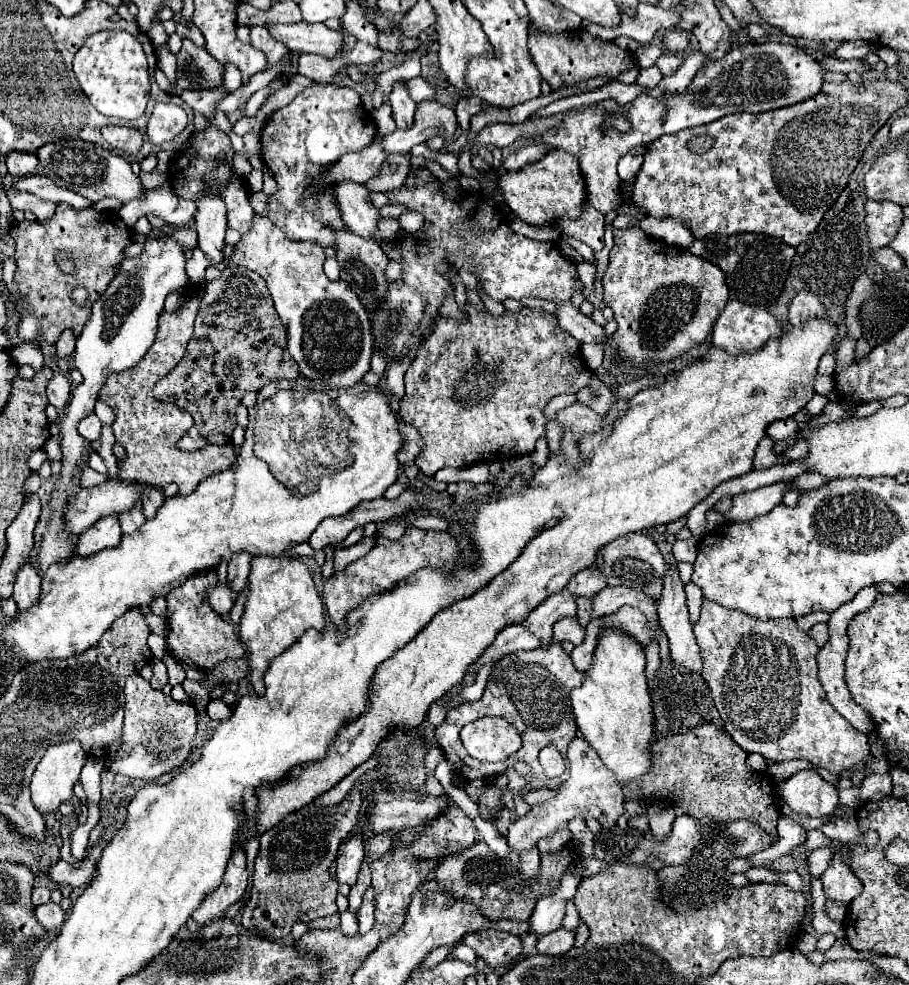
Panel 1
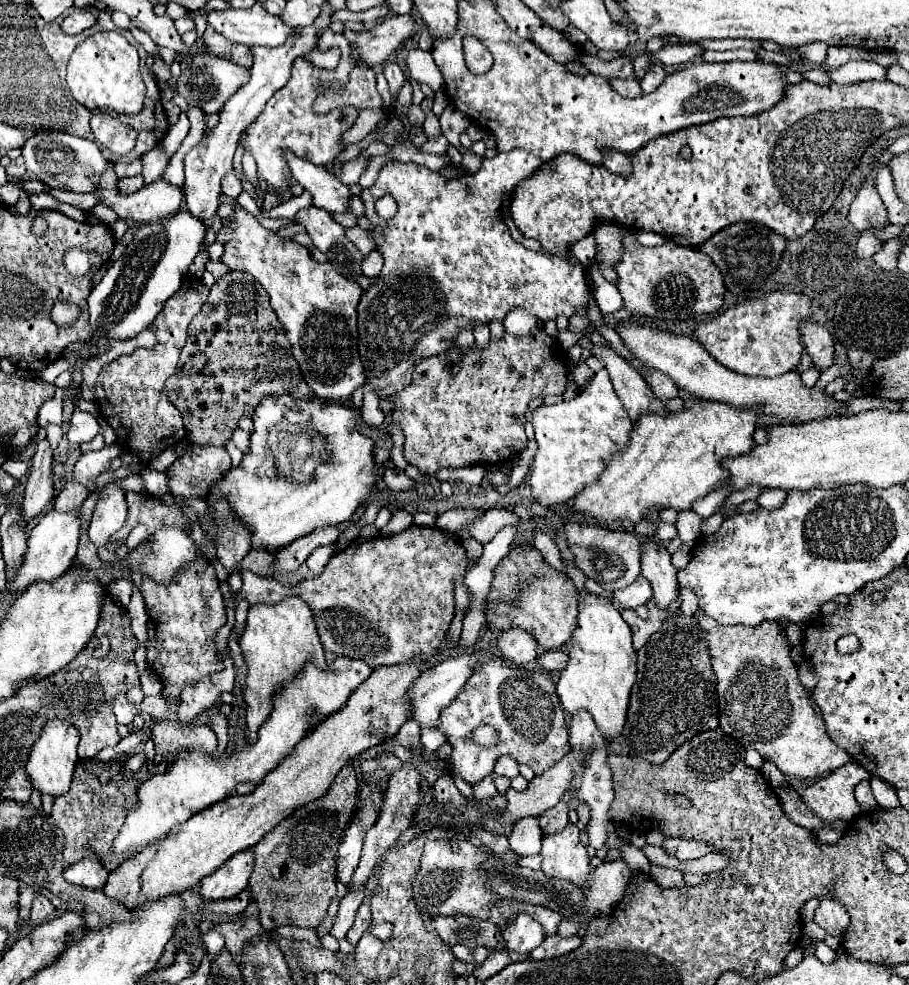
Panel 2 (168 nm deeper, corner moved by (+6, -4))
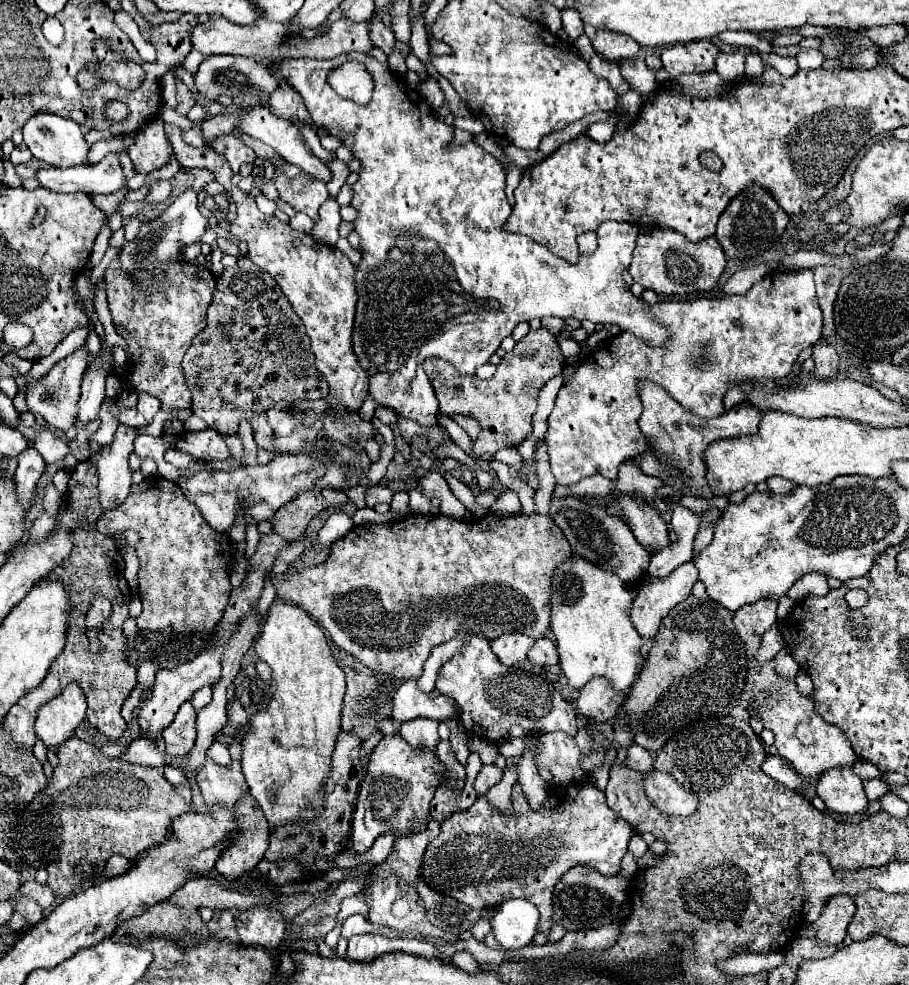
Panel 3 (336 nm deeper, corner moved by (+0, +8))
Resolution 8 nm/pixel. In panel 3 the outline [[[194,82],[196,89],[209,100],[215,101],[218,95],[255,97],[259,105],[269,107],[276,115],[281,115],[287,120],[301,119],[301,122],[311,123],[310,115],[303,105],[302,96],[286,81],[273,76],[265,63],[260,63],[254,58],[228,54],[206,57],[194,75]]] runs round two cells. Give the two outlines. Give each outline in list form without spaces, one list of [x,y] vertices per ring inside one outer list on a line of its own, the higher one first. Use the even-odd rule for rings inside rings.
[[[213,55],[204,58],[197,73],[194,75],[196,89],[209,100],[215,101],[218,95],[231,97],[255,97],[259,105],[270,107],[273,93],[277,93],[280,86],[279,78],[273,76],[265,63],[260,63],[254,58],[236,55]]]
[[[279,79],[279,82],[277,93],[273,93],[270,99],[270,111],[287,120],[301,119],[301,122],[311,123],[306,106],[303,105],[302,96],[283,79]]]

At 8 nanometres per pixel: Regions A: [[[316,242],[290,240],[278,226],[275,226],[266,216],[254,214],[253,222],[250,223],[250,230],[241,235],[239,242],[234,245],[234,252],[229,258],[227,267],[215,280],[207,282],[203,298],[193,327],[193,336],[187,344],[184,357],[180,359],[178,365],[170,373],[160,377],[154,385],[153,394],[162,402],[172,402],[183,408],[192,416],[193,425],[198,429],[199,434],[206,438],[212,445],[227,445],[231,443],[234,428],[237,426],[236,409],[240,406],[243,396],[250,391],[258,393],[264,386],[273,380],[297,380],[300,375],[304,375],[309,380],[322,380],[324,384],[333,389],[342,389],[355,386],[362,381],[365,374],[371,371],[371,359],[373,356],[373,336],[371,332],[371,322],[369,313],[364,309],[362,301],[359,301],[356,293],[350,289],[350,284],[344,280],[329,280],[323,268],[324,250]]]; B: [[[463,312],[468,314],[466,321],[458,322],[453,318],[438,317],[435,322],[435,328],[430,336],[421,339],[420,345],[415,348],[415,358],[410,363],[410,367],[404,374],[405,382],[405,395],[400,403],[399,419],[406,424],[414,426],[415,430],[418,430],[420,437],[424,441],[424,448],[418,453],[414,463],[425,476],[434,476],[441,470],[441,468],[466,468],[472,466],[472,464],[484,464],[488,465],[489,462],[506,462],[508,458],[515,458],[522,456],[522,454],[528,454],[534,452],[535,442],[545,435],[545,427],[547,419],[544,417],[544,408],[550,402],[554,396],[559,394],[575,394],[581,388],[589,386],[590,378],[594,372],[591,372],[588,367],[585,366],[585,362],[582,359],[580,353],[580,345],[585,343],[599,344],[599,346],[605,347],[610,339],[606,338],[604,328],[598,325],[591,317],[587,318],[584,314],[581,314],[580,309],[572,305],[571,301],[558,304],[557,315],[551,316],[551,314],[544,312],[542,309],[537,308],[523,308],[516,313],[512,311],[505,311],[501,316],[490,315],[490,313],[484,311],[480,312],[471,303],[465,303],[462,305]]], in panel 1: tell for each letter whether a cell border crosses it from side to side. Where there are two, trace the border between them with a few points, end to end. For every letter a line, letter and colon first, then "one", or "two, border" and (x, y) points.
A: two, border (228, 264), (251, 269), (265, 282), (273, 307), (285, 329), (287, 352), (301, 374)
B: two, border (555, 316), (554, 318), (557, 323), (581, 343)

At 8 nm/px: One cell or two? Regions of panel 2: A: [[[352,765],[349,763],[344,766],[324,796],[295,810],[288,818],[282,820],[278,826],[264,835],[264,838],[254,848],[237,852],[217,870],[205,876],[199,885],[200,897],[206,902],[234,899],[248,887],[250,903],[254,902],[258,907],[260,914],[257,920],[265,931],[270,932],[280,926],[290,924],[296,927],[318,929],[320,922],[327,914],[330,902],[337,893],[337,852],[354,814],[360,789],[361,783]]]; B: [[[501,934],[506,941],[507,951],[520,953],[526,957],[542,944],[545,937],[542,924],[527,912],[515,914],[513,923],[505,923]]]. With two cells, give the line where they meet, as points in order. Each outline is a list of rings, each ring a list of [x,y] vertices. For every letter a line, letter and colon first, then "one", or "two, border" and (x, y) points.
A: two, border (252, 849), (253, 866), (247, 886)
B: one

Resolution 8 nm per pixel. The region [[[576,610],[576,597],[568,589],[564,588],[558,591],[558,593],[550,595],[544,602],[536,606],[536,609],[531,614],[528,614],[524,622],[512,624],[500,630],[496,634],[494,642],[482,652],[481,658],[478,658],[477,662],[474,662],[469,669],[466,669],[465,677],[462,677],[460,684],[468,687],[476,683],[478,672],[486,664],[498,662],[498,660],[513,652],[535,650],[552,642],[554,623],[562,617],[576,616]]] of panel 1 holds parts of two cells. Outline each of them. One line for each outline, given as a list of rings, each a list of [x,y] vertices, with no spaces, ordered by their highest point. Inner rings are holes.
[[[564,588],[536,606],[521,623],[545,645],[552,642],[554,623],[562,617],[576,616],[576,610],[576,597]]]
[[[521,624],[506,626],[496,634],[494,642],[486,647],[481,658],[466,669],[465,677],[462,677],[460,684],[464,687],[476,683],[477,674],[484,665],[498,662],[501,658],[513,652],[535,650],[543,646],[537,635],[531,634],[529,629]]]

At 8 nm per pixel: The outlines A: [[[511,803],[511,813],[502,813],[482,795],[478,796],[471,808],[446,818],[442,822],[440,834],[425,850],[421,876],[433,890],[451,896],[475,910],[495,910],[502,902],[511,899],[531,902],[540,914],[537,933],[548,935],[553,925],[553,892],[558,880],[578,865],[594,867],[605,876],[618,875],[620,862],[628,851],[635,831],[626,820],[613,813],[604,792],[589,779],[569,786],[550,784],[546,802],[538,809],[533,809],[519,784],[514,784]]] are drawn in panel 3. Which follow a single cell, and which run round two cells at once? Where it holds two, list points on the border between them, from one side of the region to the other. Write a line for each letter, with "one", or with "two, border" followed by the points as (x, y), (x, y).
A: one

